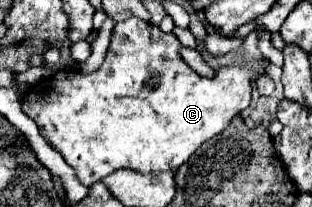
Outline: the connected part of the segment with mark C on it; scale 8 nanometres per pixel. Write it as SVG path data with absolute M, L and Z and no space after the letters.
M131 16L127 20L121 20L117 22L117 26L113 28L111 32L111 44L109 44L109 50L107 50L107 56L103 60L103 64L95 70L95 72L89 72L89 74L83 74L79 70L59 70L57 74L53 74L51 78L45 78L43 82L39 82L37 86L33 86L29 90L29 94L23 98L23 112L33 118L41 130L41 134L47 138L47 142L59 150L59 154L65 158L65 162L75 170L77 178L81 180L81 184L85 186L91 186L93 182L109 176L111 172L119 170L119 168L131 168L131 170L137 170L141 174L147 174L147 172L159 172L159 170L177 170L181 164L185 164L193 154L195 150L211 140L213 136L221 134L233 116L237 116L241 110L245 110L249 104L251 104L251 92L253 92L253 84L255 84L255 78L265 74L269 62L267 60L249 60L245 64L233 64L233 66L227 66L227 68L219 68L215 70L215 76L213 78L205 78L205 76L199 76L189 64L185 64L185 60L181 58L181 50L183 50L183 44L179 42L179 38L175 34L165 34L161 32L157 26L137 18L137 16Z

